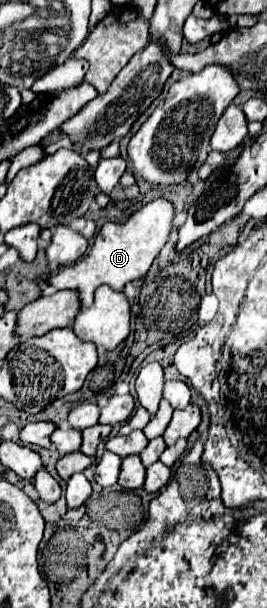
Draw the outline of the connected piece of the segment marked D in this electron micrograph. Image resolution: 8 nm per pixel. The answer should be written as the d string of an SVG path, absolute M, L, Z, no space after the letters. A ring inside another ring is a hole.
M158 198L146 204L136 214L132 214L130 220L124 224L106 222L96 234L88 256L82 256L78 262L62 268L58 274L44 278L44 282L54 286L56 290L76 290L80 308L88 308L90 302L94 300L94 290L100 284L106 284L114 290L122 290L128 282L146 276L154 258L168 240L168 234L172 230L172 218L174 218L174 206L168 200Z

